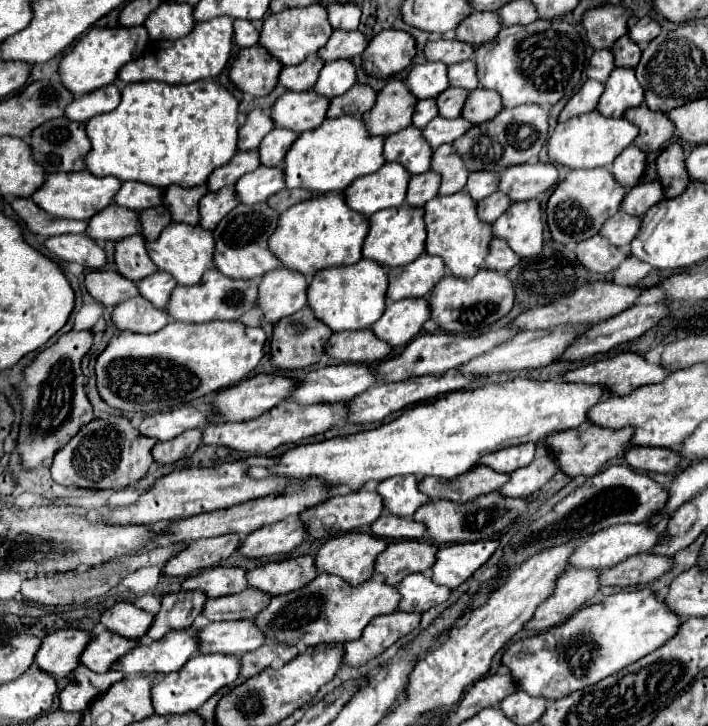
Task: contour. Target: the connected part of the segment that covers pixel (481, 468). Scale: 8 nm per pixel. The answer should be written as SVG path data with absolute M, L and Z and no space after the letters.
M476 465L468 473L452 479L452 481L440 481L436 483L436 477L426 477L420 481L422 493L426 493L432 499L450 499L450 501L472 501L480 495L488 495L492 491L498 491L500 485L508 481L508 475L496 473L488 465Z

